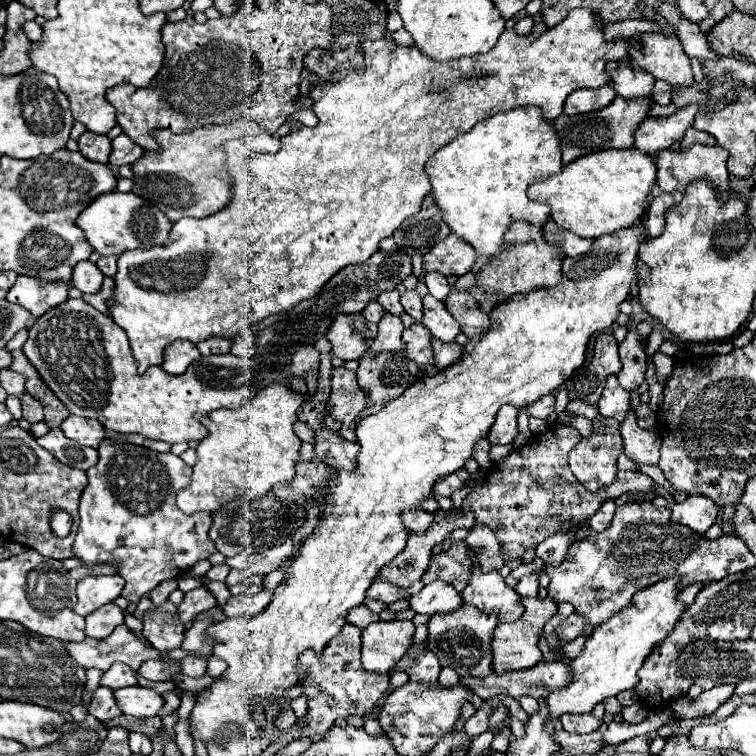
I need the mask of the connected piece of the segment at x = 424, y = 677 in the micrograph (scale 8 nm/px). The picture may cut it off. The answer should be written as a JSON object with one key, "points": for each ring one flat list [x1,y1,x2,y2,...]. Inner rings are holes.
{"points":[[427,645,421,647,421,651,415,657,415,665,407,669,407,675,411,681,437,681,441,671,441,663,435,657,433,651,427,649]]}

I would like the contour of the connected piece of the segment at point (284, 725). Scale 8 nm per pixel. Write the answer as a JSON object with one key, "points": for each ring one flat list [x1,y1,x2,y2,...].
{"points":[[289,707,289,709,283,709,283,713,277,717,275,725,277,725,279,729,283,729,283,733,287,733,289,727,291,727,295,721,297,721,297,719,295,719,295,713,293,713,293,709]]}

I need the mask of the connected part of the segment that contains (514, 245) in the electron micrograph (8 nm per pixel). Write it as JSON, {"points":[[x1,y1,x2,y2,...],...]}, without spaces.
{"points":[[517,221,507,231,505,239,511,247,507,247,501,255,493,257,491,263,485,265,483,271,477,275,483,291,499,291,511,297,515,293,527,293,541,287,555,287,561,281,561,261,565,255,559,247,545,243,541,225]]}

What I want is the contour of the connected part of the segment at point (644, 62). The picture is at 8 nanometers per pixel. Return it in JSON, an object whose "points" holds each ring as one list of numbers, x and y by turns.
{"points":[[655,33,655,45,651,45,651,51,645,53,645,59,633,59,641,69,649,71,655,79,661,79,661,81,667,81,669,85,673,87,687,87,693,83,693,73,691,73,691,65,689,65,689,57,685,55,683,47,681,47,681,41,671,35,671,37,665,37,661,33]]}

